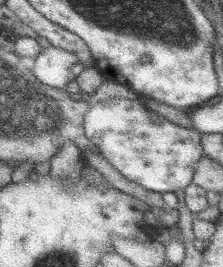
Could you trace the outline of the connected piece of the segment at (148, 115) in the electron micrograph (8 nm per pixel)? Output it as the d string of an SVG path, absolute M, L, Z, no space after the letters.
M117 96L101 102L91 100L90 109L85 115L85 135L126 179L154 192L176 192L180 188L188 190L193 186L198 161L204 155L201 132L165 120L138 100L126 100Z

